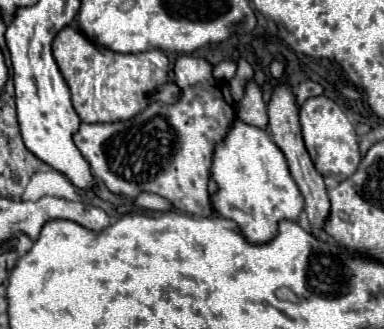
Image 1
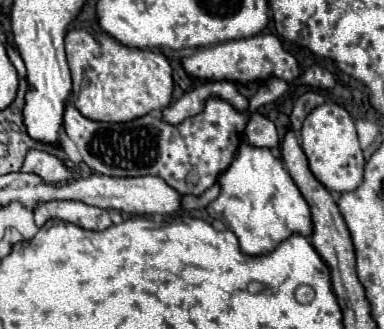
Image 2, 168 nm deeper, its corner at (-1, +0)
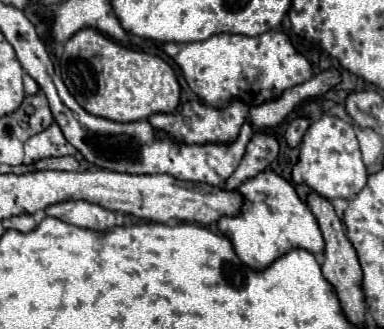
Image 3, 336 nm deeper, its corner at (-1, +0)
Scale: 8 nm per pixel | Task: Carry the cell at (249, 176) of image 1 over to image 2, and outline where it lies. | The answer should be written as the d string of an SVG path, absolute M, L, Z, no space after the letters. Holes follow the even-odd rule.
M241 142L233 162L219 176L219 186L221 186L221 194L207 206L207 212L211 218L221 220L227 228L231 228L231 232L235 232L235 236L239 238L239 246L249 256L259 256L275 250L277 244L281 244L287 236L291 236L291 232L299 232L303 236L311 234L311 214L307 202L303 200L299 188L291 180L283 162L277 156L273 156L269 148L257 148L251 146L249 142Z

